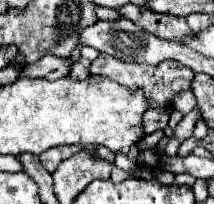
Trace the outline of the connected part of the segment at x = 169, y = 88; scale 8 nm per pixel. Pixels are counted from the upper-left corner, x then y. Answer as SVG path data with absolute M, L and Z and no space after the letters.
M99 54L99 58L95 62L91 62L89 72L91 74L101 74L105 78L113 78L119 84L127 86L131 92L133 90L143 90L149 108L165 108L165 106L169 108L173 104L173 98L179 92L191 90L191 76L195 76L195 72L191 72L191 68L187 68L187 66L175 62L175 60L163 60L157 66L147 66L147 64L121 62L121 60L115 60L113 56L107 56L107 54Z

